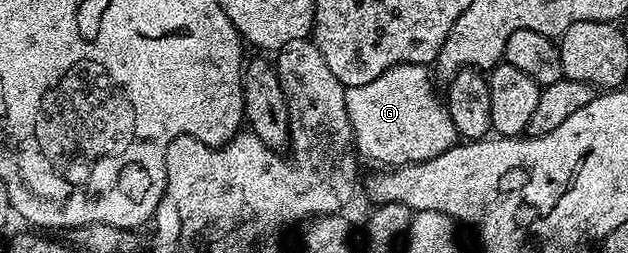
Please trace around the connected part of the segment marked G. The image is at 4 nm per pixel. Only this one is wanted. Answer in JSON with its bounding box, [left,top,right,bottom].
[345,64,459,166]

